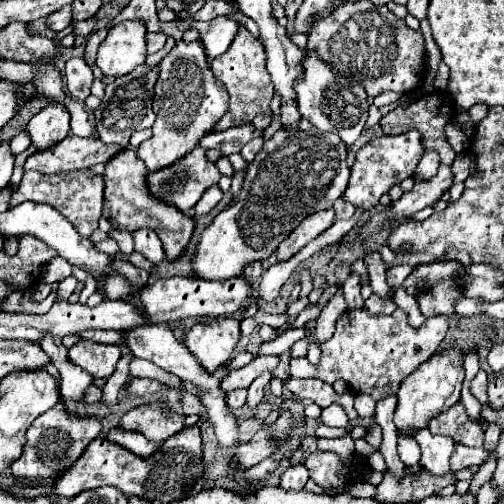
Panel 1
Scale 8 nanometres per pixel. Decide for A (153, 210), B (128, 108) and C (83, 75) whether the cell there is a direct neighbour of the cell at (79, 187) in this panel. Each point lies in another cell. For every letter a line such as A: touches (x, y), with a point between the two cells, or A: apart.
A: touches (103, 194)
B: apart
C: apart

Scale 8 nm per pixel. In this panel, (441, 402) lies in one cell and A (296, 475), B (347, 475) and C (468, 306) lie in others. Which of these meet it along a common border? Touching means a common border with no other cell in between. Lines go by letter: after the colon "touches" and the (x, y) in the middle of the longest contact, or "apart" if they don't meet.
A: apart
B: apart
C: apart

